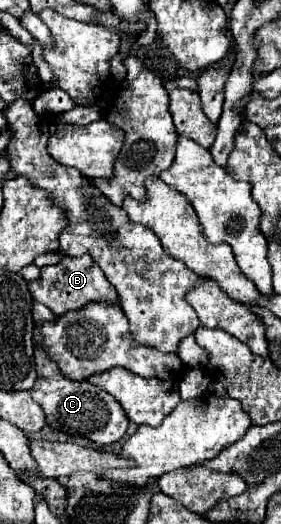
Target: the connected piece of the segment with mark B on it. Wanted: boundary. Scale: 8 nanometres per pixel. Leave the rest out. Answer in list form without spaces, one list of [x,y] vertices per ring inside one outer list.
[[[64,255],[60,263],[40,269],[40,279],[30,281],[28,289],[36,303],[44,303],[54,315],[64,315],[66,311],[80,309],[92,301],[116,301],[116,289],[108,283],[104,273],[96,263],[92,263],[90,255],[70,257]]]

